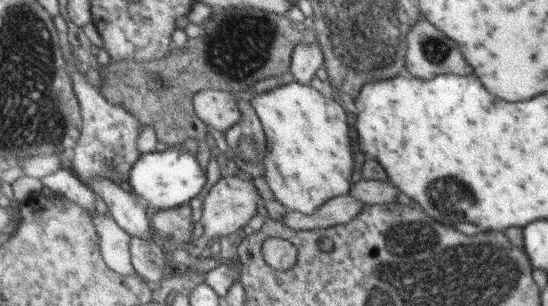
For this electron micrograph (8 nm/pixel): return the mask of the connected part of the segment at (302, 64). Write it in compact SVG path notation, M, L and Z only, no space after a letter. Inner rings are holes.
M317 39L309 44L298 44L291 60L289 79L298 82L299 85L309 86L309 81L311 81L315 71L324 62L324 57L320 51L321 47L319 47Z

